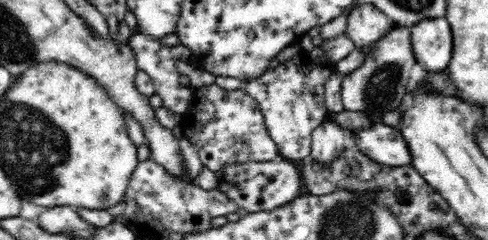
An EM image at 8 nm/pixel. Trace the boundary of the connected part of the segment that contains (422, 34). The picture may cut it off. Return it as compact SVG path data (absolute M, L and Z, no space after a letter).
M426 18L409 30L414 58L423 71L444 72L453 56L453 32L447 19Z

